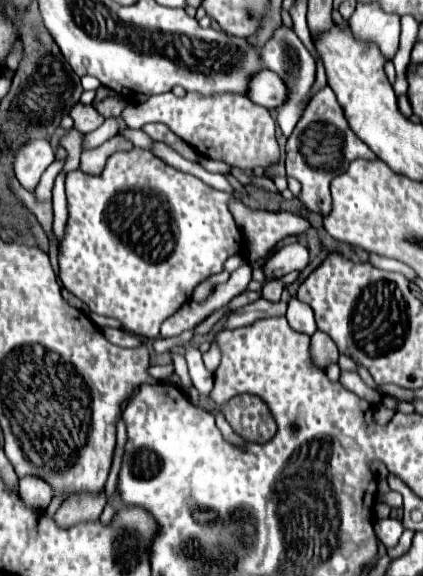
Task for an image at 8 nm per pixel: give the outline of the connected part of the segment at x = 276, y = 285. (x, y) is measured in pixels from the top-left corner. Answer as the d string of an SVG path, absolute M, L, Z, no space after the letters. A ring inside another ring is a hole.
M294 271L284 275L280 280L272 280L272 282L266 282L262 286L262 296L268 298L270 302L280 302L280 294L282 294L282 288L295 282L300 275L300 272Z

